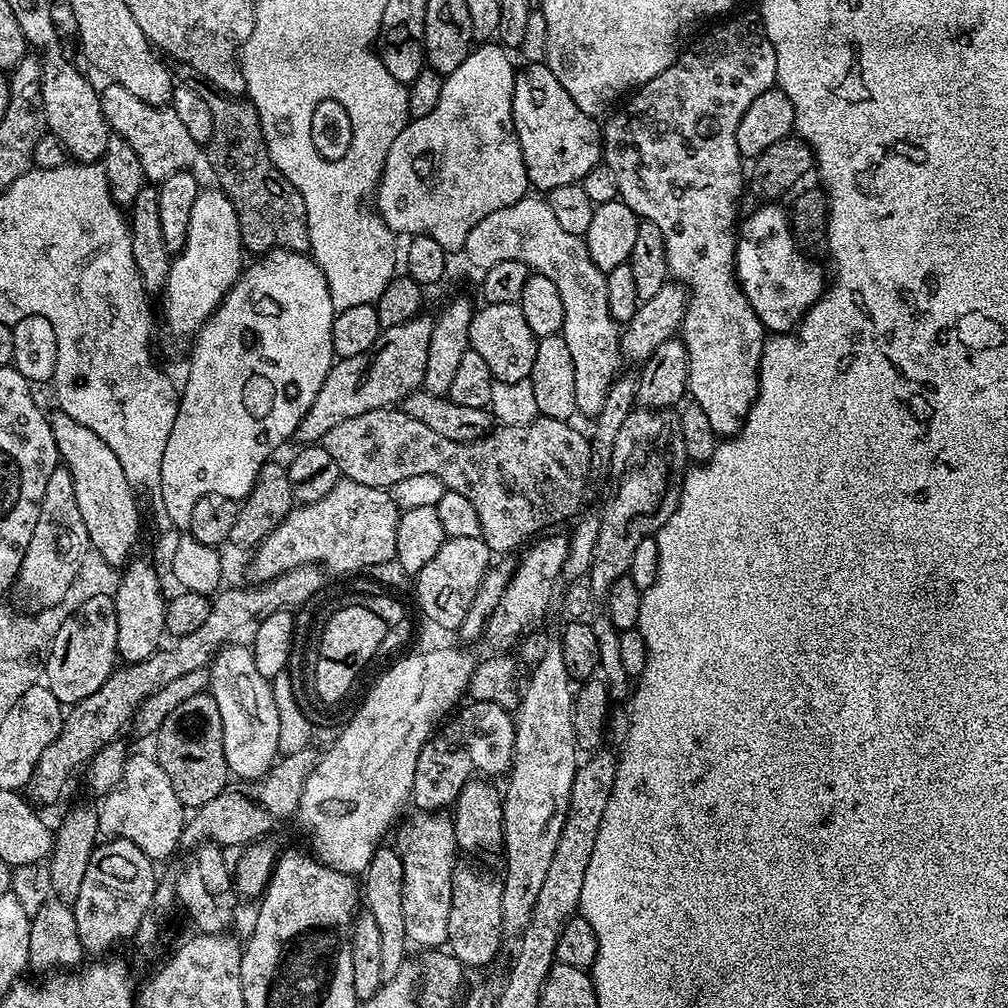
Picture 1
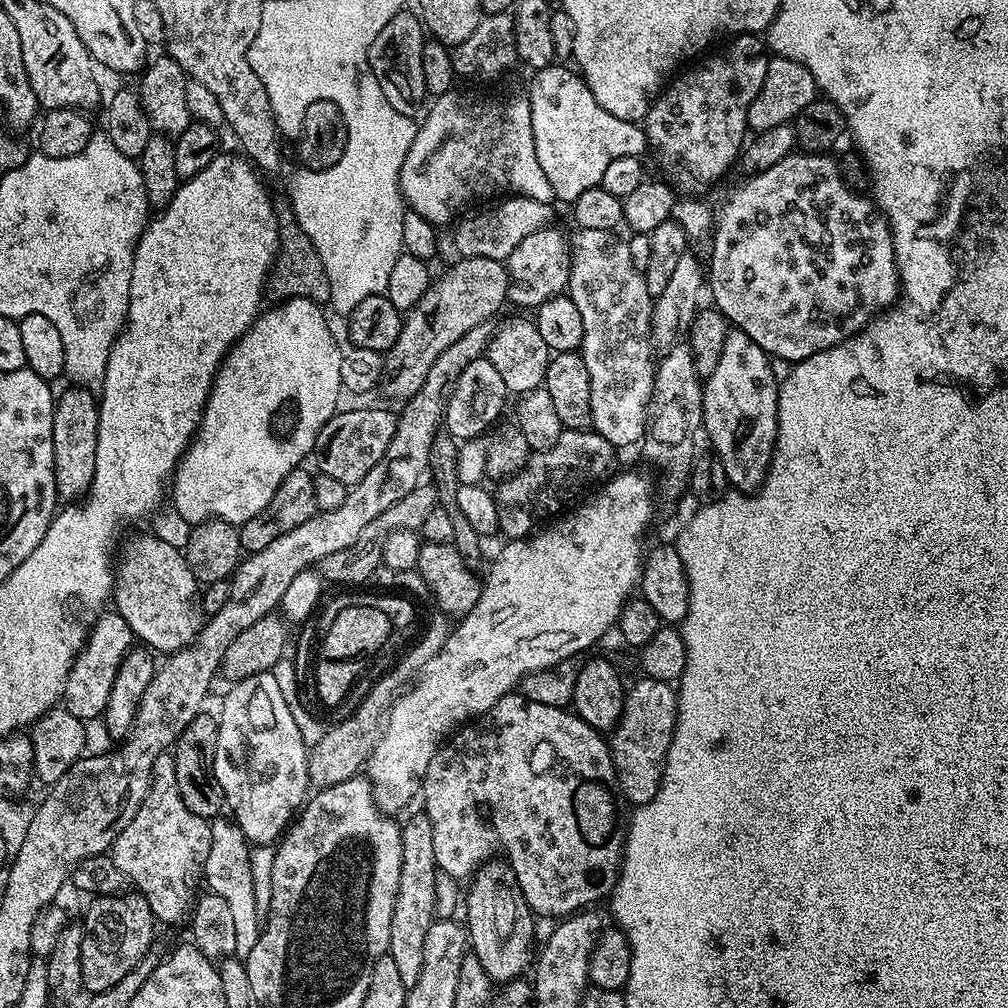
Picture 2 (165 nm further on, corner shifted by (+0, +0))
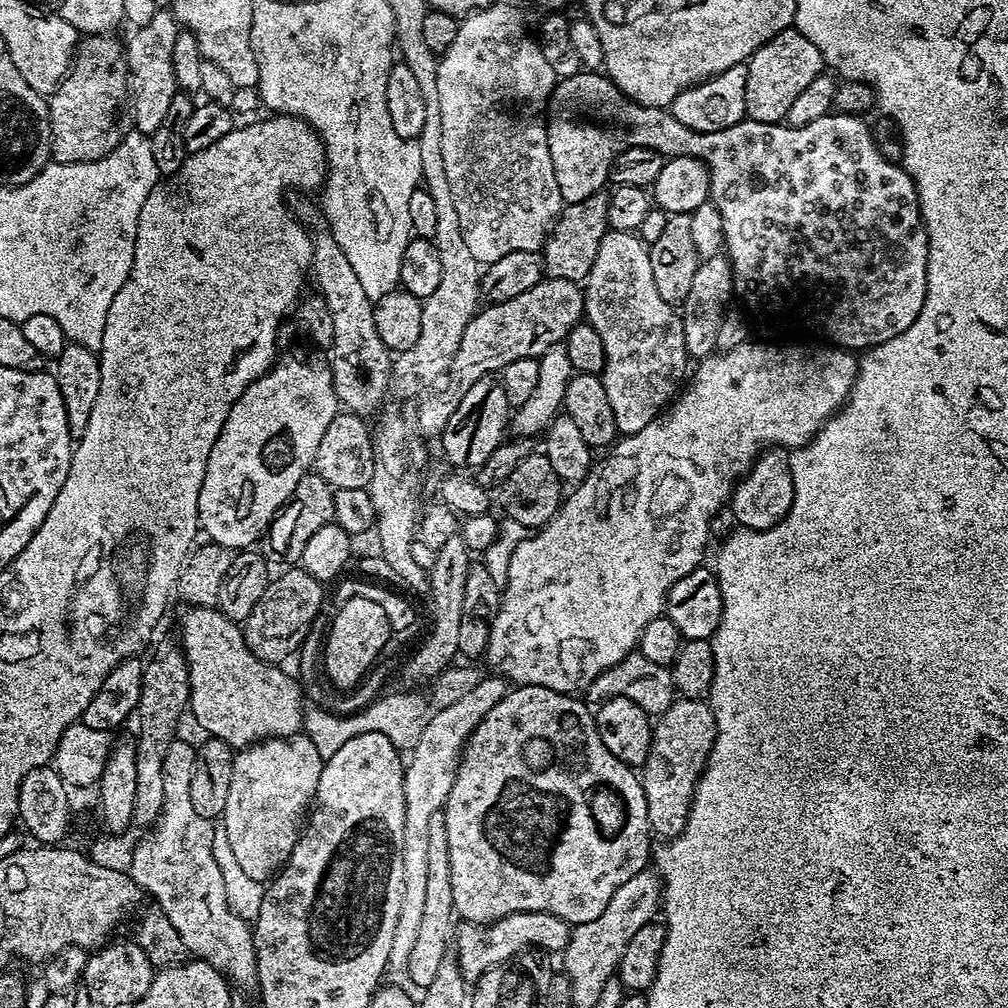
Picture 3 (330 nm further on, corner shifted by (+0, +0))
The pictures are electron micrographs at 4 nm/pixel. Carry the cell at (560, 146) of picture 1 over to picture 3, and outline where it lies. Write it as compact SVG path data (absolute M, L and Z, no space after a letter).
M580 70L574 76L565 76L556 85L552 93L551 103L564 104L557 120L553 119L548 125L548 145L550 158L554 158L554 174L558 178L558 190L562 194L565 205L581 202L590 198L595 192L601 191L610 180L612 160L628 146L646 146L650 150L658 150L666 158L674 156L697 156L704 161L710 174L710 201L722 217L724 231L723 251L732 267L732 287L735 295L744 299L747 311L753 317L761 316L768 324L777 324L780 328L809 328L812 332L821 332L821 337L827 338L833 345L845 350L867 350L875 344L886 342L890 338L898 338L902 330L918 318L922 310L922 302L926 298L926 262L928 261L928 235L924 219L920 213L920 195L916 193L914 182L910 174L899 163L887 160L880 153L872 132L868 129L867 119L860 116L848 116L844 112L833 111L818 118L816 121L806 122L805 125L793 128L785 122L767 124L757 120L739 120L734 126L726 126L722 130L713 132L699 132L690 130L690 126L682 126L678 118L668 108L641 106L635 104L631 98L616 89L615 84L607 75L596 70Z

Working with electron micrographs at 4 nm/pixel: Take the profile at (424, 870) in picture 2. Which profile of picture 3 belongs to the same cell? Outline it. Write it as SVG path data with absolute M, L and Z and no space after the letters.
M443 811L430 818L428 858L428 885L426 886L426 907L418 935L414 941L408 963L407 979L410 978L420 990L430 986L437 977L438 966L442 958L450 952L454 940L454 889L450 886L450 842L446 840L446 818Z

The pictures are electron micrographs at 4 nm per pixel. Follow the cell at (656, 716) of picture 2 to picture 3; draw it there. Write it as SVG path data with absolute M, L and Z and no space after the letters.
M676 698L665 712L655 717L652 741L646 762L639 773L646 794L648 827L660 838L671 838L686 826L692 795L714 746L716 723L710 706L703 699Z

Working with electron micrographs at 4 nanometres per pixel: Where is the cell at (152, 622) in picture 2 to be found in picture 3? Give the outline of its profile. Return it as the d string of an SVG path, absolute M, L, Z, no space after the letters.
M195 606L187 609L188 613L180 620L180 637L179 643L182 645L182 651L186 662L188 663L188 681L190 682L190 698L188 699L188 707L190 709L190 716L196 719L196 724L202 731L211 739L221 740L227 744L231 744L233 749L243 750L259 741L261 738L291 738L301 731L304 722L304 713L306 711L306 699L304 693L301 691L299 679L291 672L283 672L283 667L266 664L263 660L253 654L250 646L246 646L246 638L244 637L243 627L237 621L226 618L220 612L220 609L215 608L198 608Z

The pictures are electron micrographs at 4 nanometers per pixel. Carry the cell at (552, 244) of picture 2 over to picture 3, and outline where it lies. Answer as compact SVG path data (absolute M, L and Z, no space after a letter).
M601 190L595 192L590 198L567 204L561 209L542 249L544 272L550 278L566 278L577 282L587 279L590 266L593 265L594 258L597 257L602 238L609 231L606 218L607 205L608 192Z

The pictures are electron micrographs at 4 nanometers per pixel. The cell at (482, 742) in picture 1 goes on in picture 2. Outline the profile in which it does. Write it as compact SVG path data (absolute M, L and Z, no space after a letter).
M522 694L503 696L483 716L465 723L451 739L436 749L434 758L430 758L430 766L426 766L422 785L422 800L424 796L422 811L430 818L430 826L434 826L434 858L437 869L445 876L453 876L457 882L464 882L473 872L480 869L485 860L499 854L514 870L518 878L518 886L526 902L532 907L533 913L540 918L543 916L569 917L573 913L594 905L592 903L595 900L600 900L603 896L605 899L615 888L616 880L620 877L620 861L624 855L624 839L628 837L629 817L626 815L624 791L620 789L618 774L614 770L612 749L609 741L605 737L603 740L600 736L603 735L576 715L575 711L546 706L542 702L530 702Z

